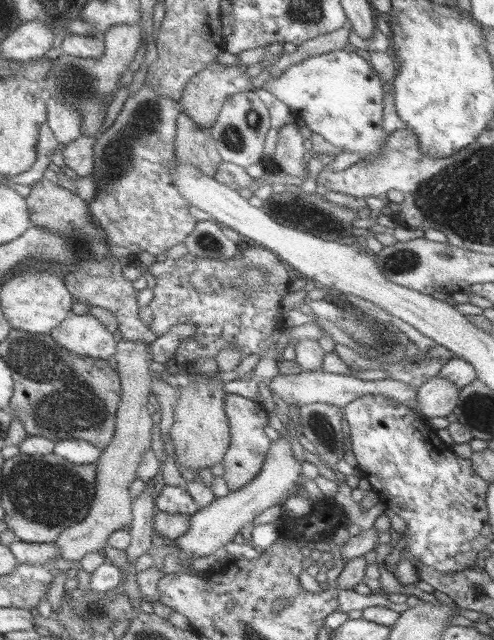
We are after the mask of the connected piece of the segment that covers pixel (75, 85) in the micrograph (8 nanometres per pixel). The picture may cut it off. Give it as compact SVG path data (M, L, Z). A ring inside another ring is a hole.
M142 22L133 25L116 25L105 30L101 36L104 44L104 51L100 59L75 58L62 54L52 60L50 73L40 81L42 90L48 98L56 98L62 104L70 104L80 112L82 116L81 135L97 136L104 124L108 103L106 97L118 89L118 82L122 74L126 73L130 64L134 61L136 54L145 43L145 35Z

